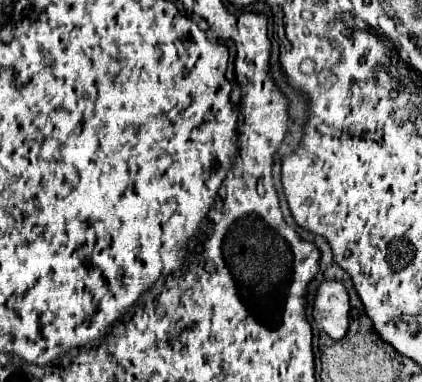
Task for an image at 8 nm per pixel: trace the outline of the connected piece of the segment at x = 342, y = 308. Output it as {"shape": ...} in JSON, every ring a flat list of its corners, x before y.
{"shape":[[332,280,332,282,324,282,318,288,312,317,332,340,337,341,347,333,348,308,350,306,348,306,346,288,338,280]]}

